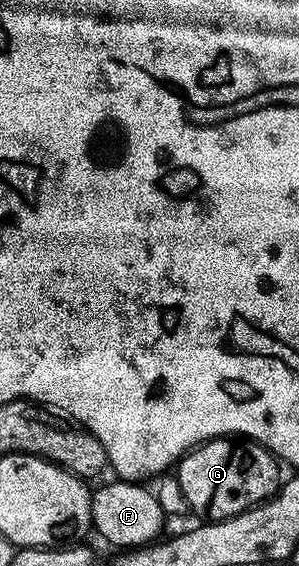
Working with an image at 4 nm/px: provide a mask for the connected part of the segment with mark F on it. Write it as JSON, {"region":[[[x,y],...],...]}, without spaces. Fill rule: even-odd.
{"region":[[[120,478],[114,484],[105,484],[92,493],[91,525],[92,531],[98,532],[117,550],[129,550],[134,546],[148,546],[162,535],[161,527],[167,523],[167,517],[159,502],[155,502],[155,494],[144,483],[130,482]]]}

